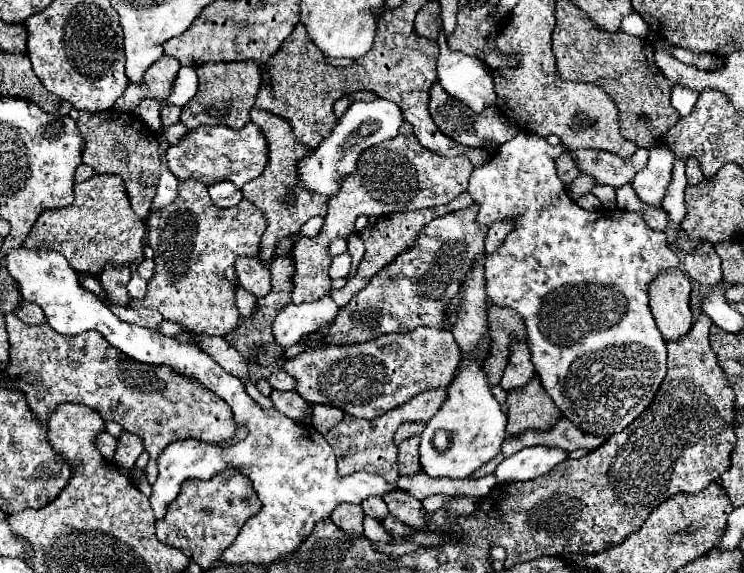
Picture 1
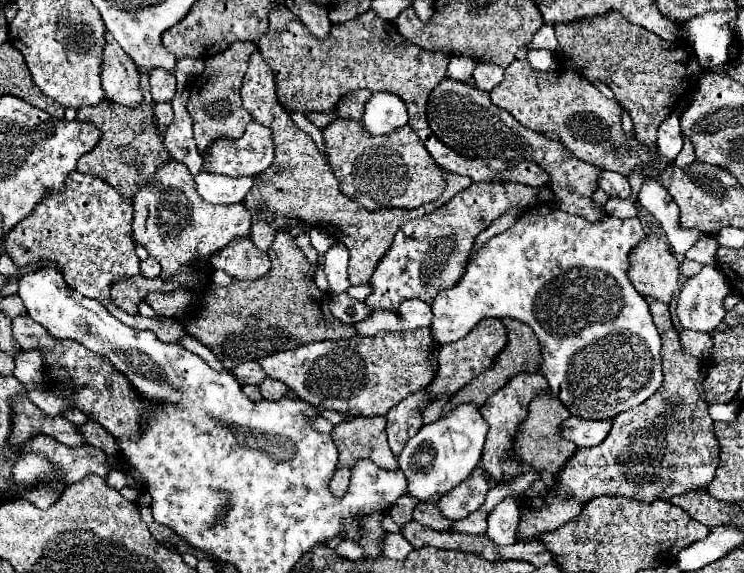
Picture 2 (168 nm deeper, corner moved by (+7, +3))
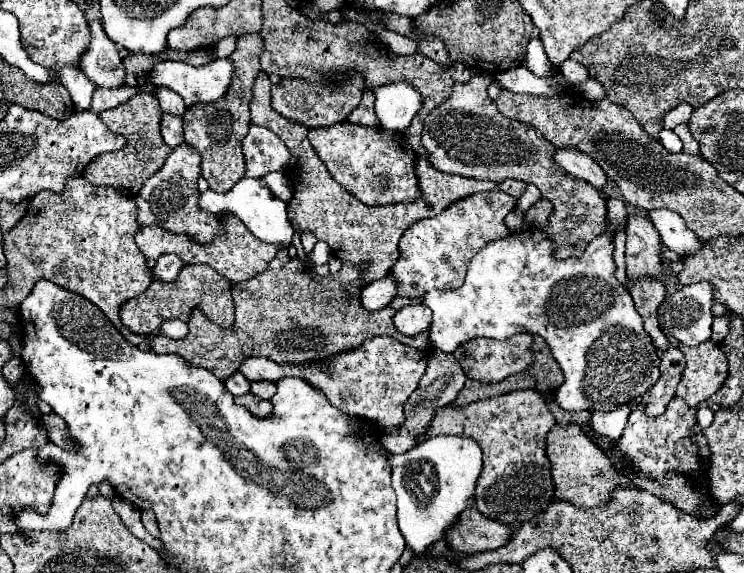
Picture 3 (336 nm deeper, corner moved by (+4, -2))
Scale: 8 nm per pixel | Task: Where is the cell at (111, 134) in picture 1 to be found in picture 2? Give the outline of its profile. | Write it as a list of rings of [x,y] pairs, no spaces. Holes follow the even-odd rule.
[[[101,100],[97,106],[81,106],[77,110],[77,120],[89,120],[103,132],[99,144],[79,160],[77,170],[99,176],[127,198],[133,198],[155,170],[169,160],[163,138],[155,128],[153,106],[149,102],[143,102],[137,108],[127,108],[113,100]]]

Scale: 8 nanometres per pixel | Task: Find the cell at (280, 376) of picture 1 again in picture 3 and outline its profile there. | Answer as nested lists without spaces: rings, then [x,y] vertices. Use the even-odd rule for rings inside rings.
[[[236,371],[232,377],[228,377],[226,381],[226,389],[232,393],[232,395],[244,395],[244,393],[250,393],[250,381],[244,377],[244,375],[240,375],[240,371]]]

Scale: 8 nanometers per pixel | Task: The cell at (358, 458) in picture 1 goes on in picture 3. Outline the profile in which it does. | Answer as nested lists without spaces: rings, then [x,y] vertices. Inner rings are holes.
[[[518,333],[510,337],[508,341],[496,341],[490,337],[476,337],[474,341],[468,341],[460,345],[460,349],[454,351],[456,361],[464,369],[468,379],[480,381],[480,383],[498,383],[514,373],[524,371],[532,363],[532,335],[530,333]]]

